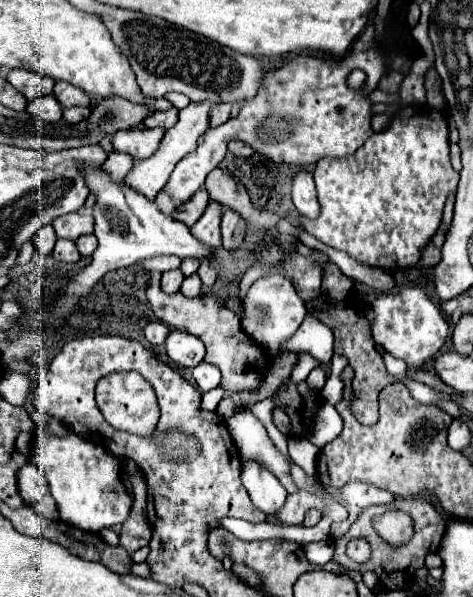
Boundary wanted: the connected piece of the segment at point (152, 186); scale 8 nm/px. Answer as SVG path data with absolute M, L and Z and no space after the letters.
M202 101L202 103L190 103L186 109L180 111L180 119L172 129L166 129L158 151L142 161L136 161L134 167L130 169L130 173L124 177L124 185L132 187L134 191L142 193L148 199L154 199L158 195L158 191L166 185L172 169L176 167L176 163L186 157L188 153L192 153L198 147L198 139L200 135L204 135L204 131L208 129L208 111L210 111L210 101Z

